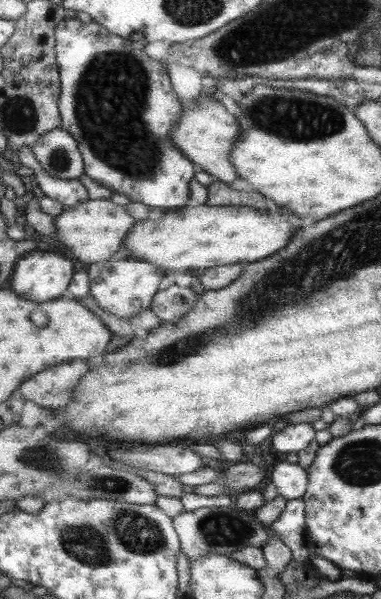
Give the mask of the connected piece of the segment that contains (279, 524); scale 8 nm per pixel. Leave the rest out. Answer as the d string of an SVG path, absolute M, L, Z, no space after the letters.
M302 499L287 500L285 502L285 507L278 516L277 520L274 520L272 524L269 525L268 530L271 532L277 532L280 537L280 541L290 549L291 561L292 562L302 562L307 561L310 556L310 551L306 549L306 527L305 527L305 510L304 501Z

